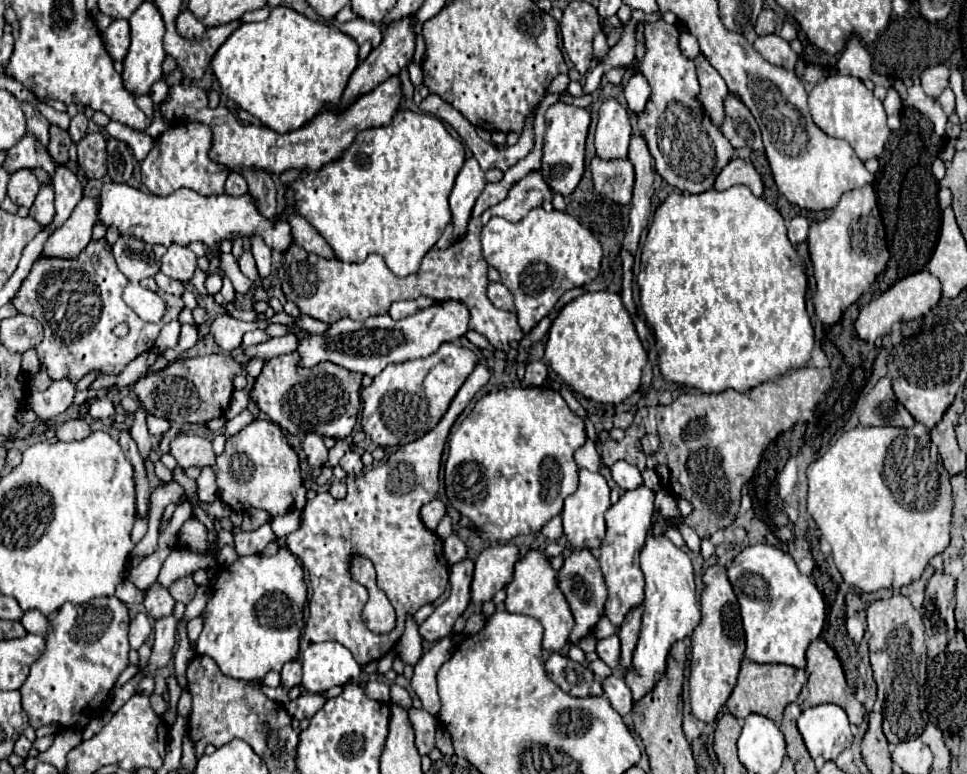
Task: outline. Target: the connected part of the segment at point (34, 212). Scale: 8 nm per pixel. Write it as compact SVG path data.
M49 181L47 185L41 187L41 191L39 191L39 195L37 195L37 199L35 199L35 203L33 203L31 211L29 211L29 215L31 215L33 219L37 219L43 227L49 225L49 223L53 221L53 217L55 217L53 197L55 197L55 193L53 193L53 185L51 185L51 181Z

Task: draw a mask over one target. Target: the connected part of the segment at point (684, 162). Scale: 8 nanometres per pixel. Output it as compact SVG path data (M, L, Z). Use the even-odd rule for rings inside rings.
M663 19L645 23L645 47L647 53L639 71L651 85L651 97L643 113L639 113L639 127L655 159L655 171L683 193L705 193L713 189L715 177L733 159L735 149L721 135L715 123L703 113L699 101L699 81L695 63L679 51L679 29L667 25Z

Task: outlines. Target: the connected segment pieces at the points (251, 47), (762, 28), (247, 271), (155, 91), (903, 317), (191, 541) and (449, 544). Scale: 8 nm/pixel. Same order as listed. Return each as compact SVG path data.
M289 7L271 9L269 17L261 23L243 23L215 53L211 69L221 85L221 93L235 101L241 109L257 117L265 127L277 133L291 133L307 125L313 117L331 109L339 103L343 89L355 67L359 65L359 45L351 41L345 33L331 25L321 25L317 21L299 15Z
M763 9L759 19L757 19L757 25L755 25L755 31L757 35L769 35L769 33L775 33L775 13L771 9Z
M243 249L243 253L241 253L241 257L237 259L237 263L239 263L241 273L243 273L245 277L249 277L255 285L259 285L259 283L263 281L263 277L259 275L257 265L255 265L255 259L253 259L253 255L249 253L249 249Z
M163 79L157 81L155 85L151 85L151 99L153 99L153 103L161 103L167 97L167 91L169 91L169 87L167 87L167 83Z
M917 271L913 275L907 275L905 279L897 281L893 287L889 287L883 295L879 295L877 299L873 299L869 305L865 305L859 311L859 317L855 321L855 331L859 335L859 339L873 343L879 337L885 337L891 331L893 323L899 321L911 321L917 317L927 315L937 301L941 299L941 283L937 277L933 277L929 271Z
M191 517L189 521L185 521L185 525L181 527L181 537L179 537L181 545L187 545L189 549L197 551L197 553L205 553L205 545L207 545L207 527L203 523L199 523L195 517Z
M451 533L445 541L443 541L443 551L445 551L445 557L449 561L449 565L461 561L467 557L467 551L465 551L465 541L457 535L457 533Z

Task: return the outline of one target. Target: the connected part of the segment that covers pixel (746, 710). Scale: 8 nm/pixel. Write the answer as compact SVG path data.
M743 659L737 685L727 701L729 713L733 713L737 719L745 719L749 713L759 713L773 719L779 725L785 705L793 703L799 695L799 681L795 685L795 675L797 669L789 665L759 665L749 659Z

